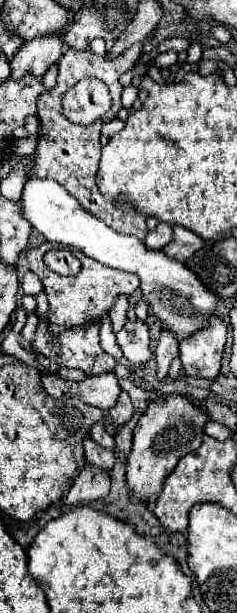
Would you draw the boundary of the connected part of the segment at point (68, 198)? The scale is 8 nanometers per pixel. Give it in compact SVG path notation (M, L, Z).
M30 179L22 191L22 203L24 217L46 237L46 241L76 247L106 267L136 273L140 277L142 299L150 305L152 313L162 321L162 325L172 327L180 339L204 327L204 315L214 313L220 299L216 299L216 295L208 295L208 291L200 287L200 281L184 263L166 257L162 251L150 251L134 235L116 233L104 221L88 213L60 183L52 179Z

